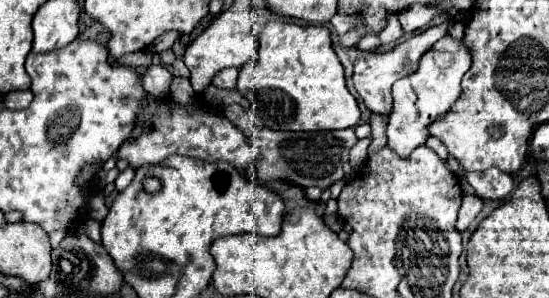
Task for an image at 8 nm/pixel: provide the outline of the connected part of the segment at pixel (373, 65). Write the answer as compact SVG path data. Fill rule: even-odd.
M446 20L446 22L438 24L438 26L430 26L426 32L416 34L416 36L400 42L396 48L392 48L388 52L372 54L368 58L358 58L354 62L354 76L352 76L354 88L356 88L356 92L360 94L360 98L364 100L364 104L366 104L366 108L370 112L382 114L382 116L390 114L390 110L392 110L392 94L390 94L392 84L396 80L400 80L400 78L404 78L408 74L414 74L418 70L418 62L420 62L422 54L428 52L442 36L446 36L446 30L448 30L450 24L452 24L452 20Z

